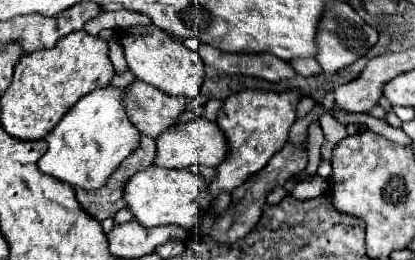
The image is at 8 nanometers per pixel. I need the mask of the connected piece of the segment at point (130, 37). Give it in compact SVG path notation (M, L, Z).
M153 24L135 26L121 32L121 42L125 48L127 66L135 74L137 80L143 80L173 96L187 96L187 98L199 96L203 76L205 76L205 66L201 64L195 52L191 52L183 42L173 40L169 32L163 32L155 28Z

